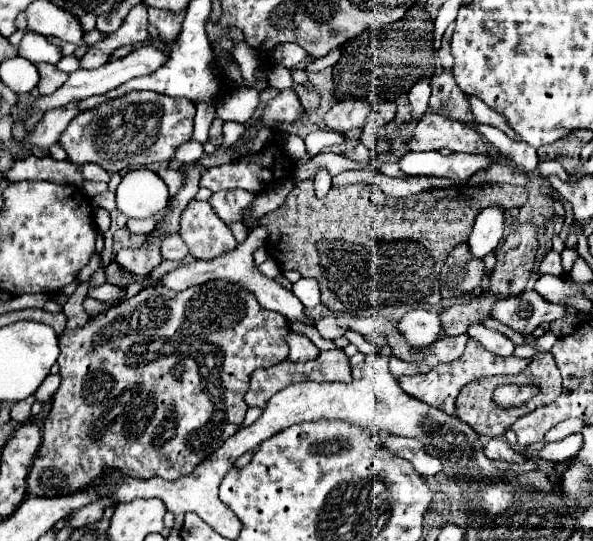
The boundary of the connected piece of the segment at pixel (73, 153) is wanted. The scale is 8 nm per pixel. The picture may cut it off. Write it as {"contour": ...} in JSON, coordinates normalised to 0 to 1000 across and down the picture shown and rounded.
{"contour":[[[231,166],[207,181],[187,181],[153,203],[133,207],[99,255],[99,266],[123,303],[160,299],[180,318],[204,318],[288,296],[295,277],[322,255],[325,218],[329,192],[319,181],[288,181]]]}

